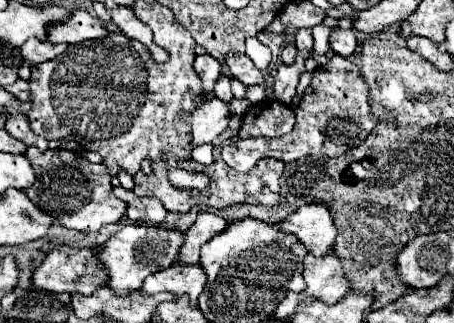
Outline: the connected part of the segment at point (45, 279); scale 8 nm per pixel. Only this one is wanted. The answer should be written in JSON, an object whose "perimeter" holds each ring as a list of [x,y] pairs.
{"perimeter":[[[66,245],[50,251],[32,275],[32,285],[36,289],[50,291],[50,293],[66,291],[66,293],[90,295],[90,293],[94,293],[96,287],[104,285],[104,281],[106,281],[106,269],[102,269],[94,249],[72,249]]]}

